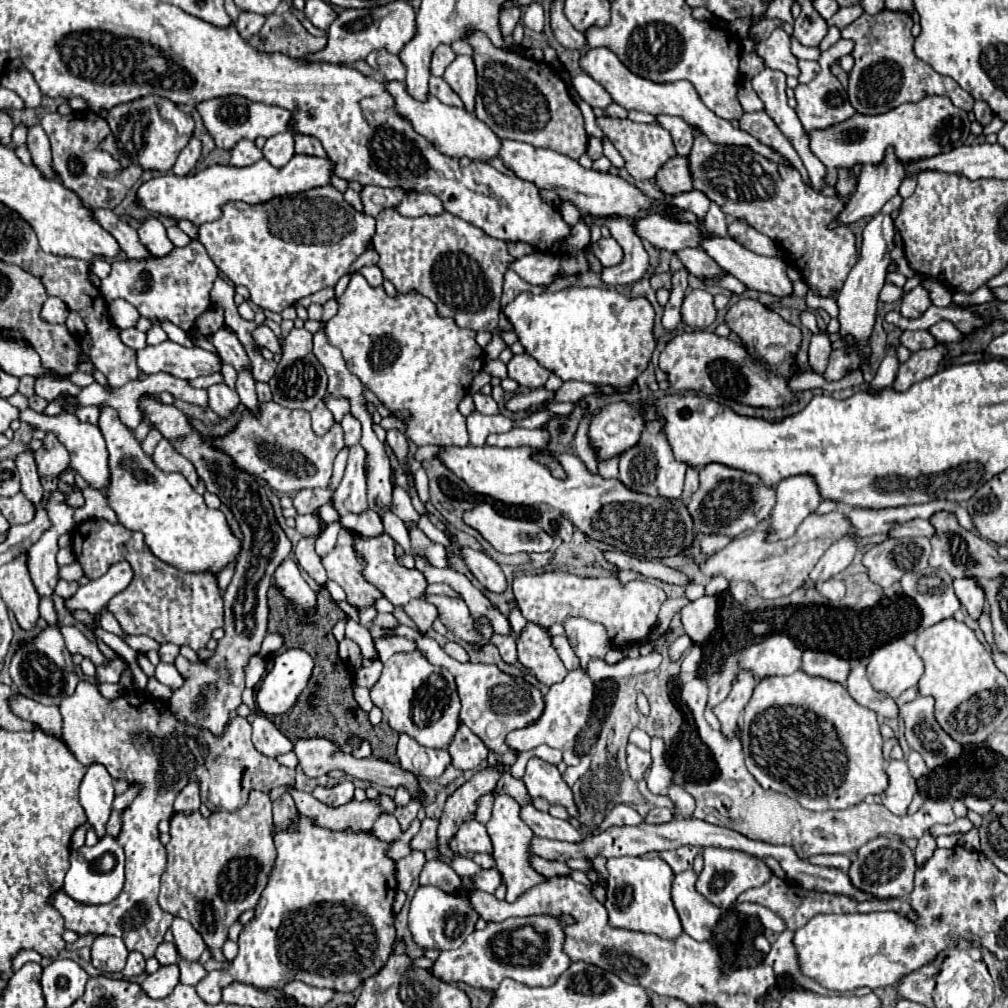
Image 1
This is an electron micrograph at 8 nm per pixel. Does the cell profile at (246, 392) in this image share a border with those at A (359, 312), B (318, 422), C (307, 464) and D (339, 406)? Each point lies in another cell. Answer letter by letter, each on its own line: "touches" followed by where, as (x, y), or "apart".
A: apart
B: apart
C: touches (254, 415)
D: apart

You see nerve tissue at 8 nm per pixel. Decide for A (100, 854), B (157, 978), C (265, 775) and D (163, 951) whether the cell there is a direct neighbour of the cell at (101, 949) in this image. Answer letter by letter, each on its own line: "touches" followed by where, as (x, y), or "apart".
A: apart
B: apart
C: touches (117, 937)
D: apart

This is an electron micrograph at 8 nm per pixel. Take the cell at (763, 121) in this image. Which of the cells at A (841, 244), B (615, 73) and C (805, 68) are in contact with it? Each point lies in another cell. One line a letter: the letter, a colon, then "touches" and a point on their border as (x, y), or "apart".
A: touches (799, 173)
B: touches (767, 145)
C: apart

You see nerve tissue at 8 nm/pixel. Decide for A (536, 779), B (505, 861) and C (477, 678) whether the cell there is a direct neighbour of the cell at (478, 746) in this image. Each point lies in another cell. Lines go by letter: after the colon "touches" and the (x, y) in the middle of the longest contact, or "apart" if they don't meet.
A: apart
B: apart
C: touches (475, 734)

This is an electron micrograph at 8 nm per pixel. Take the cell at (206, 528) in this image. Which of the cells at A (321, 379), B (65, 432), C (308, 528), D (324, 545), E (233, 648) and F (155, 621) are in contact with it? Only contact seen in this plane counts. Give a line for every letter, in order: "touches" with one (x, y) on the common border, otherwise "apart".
A: apart
B: touches (107, 456)
C: apart
D: apart
E: touches (239, 549)
F: touches (159, 557)

